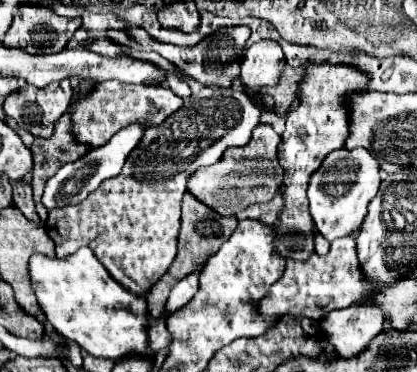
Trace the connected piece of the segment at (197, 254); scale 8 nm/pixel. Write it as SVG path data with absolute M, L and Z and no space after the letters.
M187 192L183 194L183 206L181 208L183 208L181 210L183 214L181 214L181 228L179 228L179 244L177 244L179 252L175 256L175 262L171 264L167 274L163 274L163 278L159 278L159 282L155 282L155 286L147 292L147 304L149 304L151 316L159 316L163 312L169 290L173 288L173 284L177 280L181 280L183 276L187 276L189 272L193 272L207 256L215 254L219 250L219 246L237 228L237 218L235 216L219 216L209 206L203 206L203 202L199 202L193 194L187 194Z

